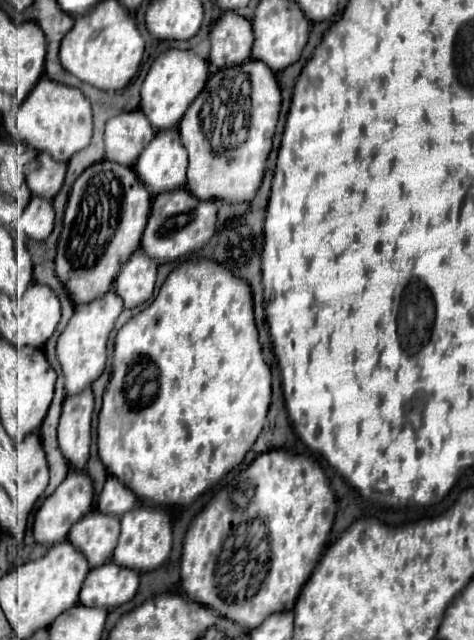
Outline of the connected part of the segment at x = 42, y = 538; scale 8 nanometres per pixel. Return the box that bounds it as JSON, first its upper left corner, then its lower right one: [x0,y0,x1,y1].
[34,469,94,545]

